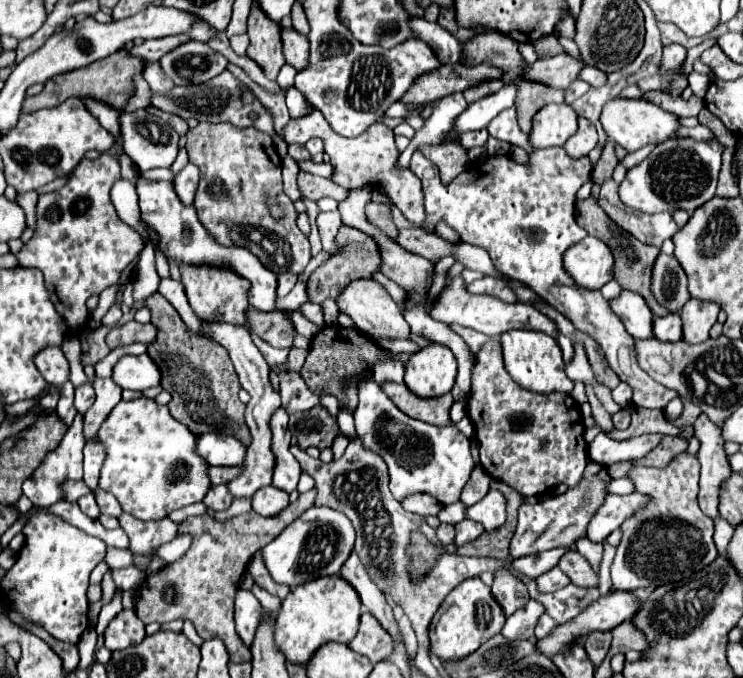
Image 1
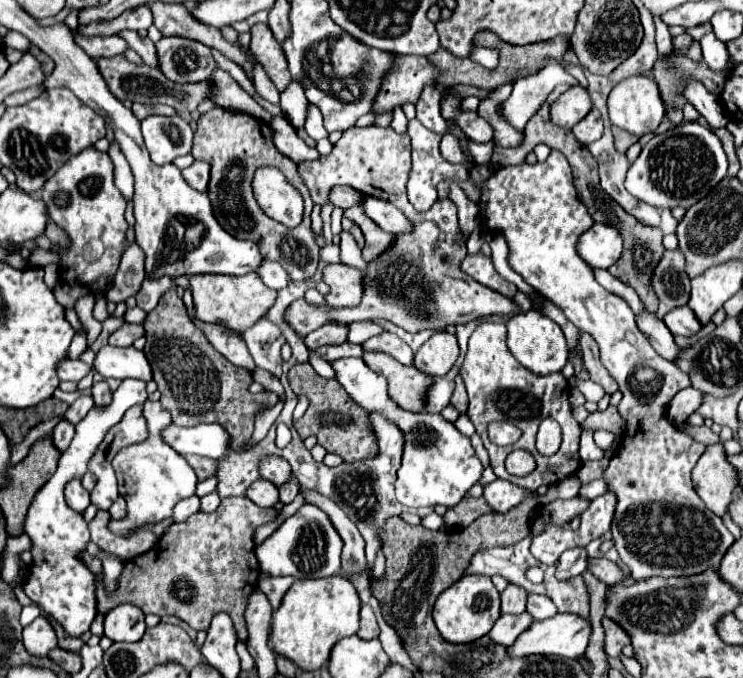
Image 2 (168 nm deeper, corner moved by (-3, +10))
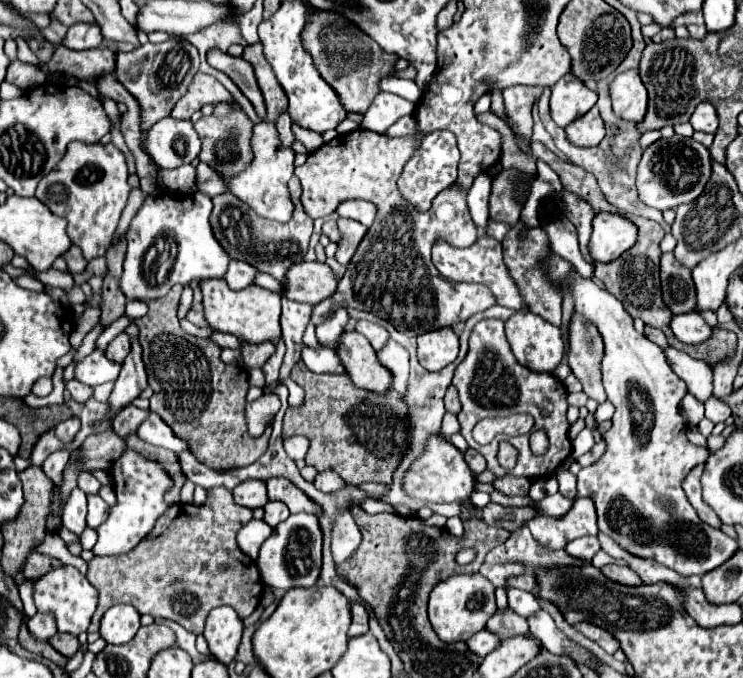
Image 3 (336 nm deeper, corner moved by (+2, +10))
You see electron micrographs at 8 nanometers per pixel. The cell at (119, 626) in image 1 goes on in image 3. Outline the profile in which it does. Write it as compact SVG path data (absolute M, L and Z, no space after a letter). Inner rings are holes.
M116 604L104 612L100 622L100 636L108 644L126 644L140 628L140 614L134 606Z

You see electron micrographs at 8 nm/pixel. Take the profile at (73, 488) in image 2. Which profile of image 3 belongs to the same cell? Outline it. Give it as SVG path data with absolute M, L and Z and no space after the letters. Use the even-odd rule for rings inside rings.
M74 488L64 504L62 522L70 532L82 534L86 526L86 494L80 488Z

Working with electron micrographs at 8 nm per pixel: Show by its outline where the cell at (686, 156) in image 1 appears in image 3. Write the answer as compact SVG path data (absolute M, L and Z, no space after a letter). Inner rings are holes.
M674 134L670 138L660 138L648 148L644 148L642 160L638 164L636 172L638 198L660 212L670 208L676 210L680 204L694 202L702 194L710 176L712 176L712 158L704 144L680 134Z

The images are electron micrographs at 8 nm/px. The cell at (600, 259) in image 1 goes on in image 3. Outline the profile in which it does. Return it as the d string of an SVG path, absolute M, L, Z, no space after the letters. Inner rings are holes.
M600 212L592 220L592 236L588 242L588 252L594 262L612 262L622 252L626 252L636 240L634 224L618 214Z

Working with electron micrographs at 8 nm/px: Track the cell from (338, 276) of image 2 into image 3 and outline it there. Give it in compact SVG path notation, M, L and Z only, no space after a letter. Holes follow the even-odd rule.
M298 262L286 274L286 294L290 300L320 304L330 298L338 288L338 278L332 268L322 262Z

